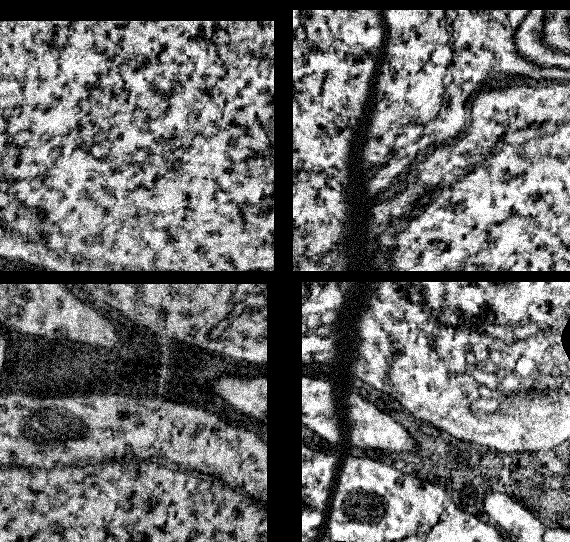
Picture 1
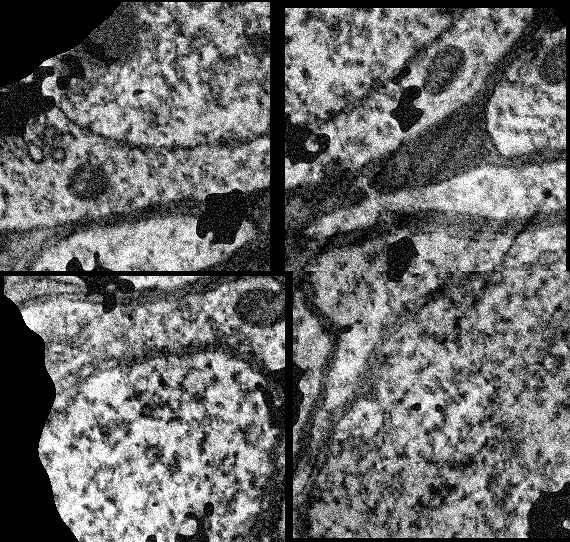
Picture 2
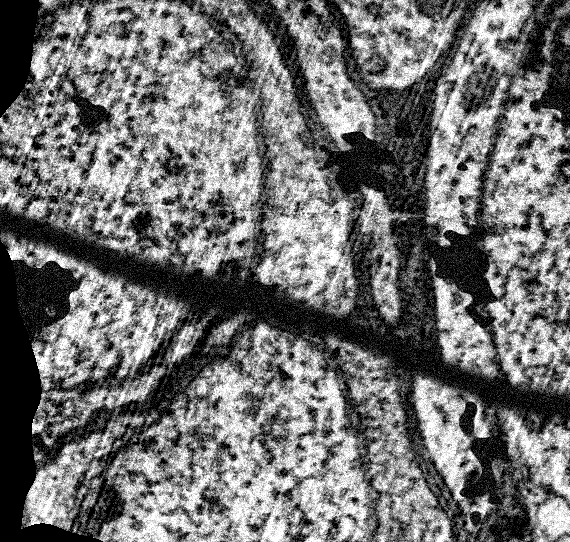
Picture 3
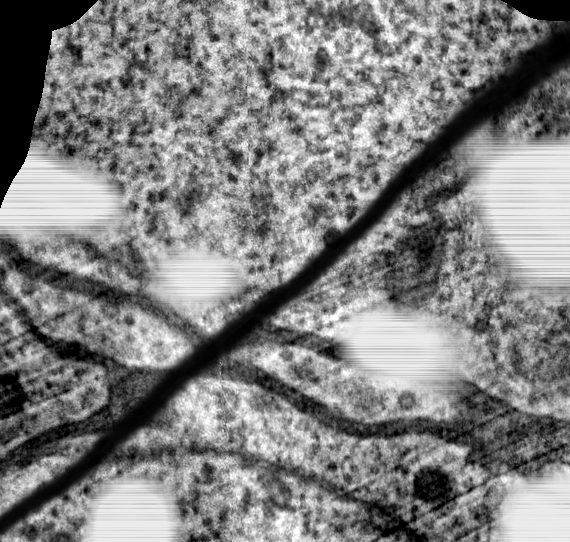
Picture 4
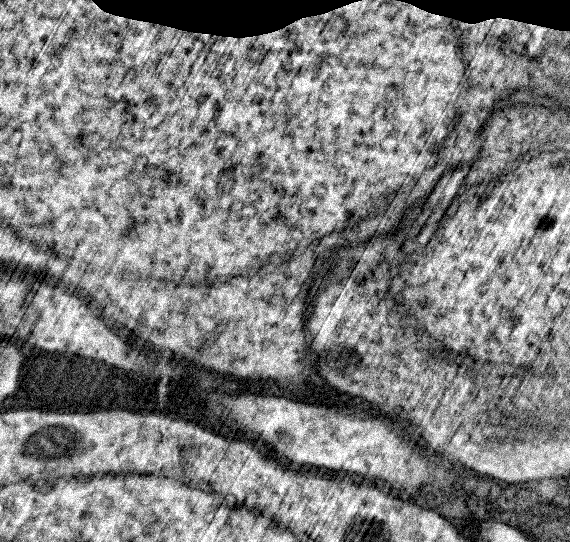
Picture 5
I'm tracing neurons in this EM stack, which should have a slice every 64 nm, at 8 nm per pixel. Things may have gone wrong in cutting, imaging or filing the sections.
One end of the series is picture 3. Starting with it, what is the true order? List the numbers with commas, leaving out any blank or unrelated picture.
3, 2, 5, 1, 4

